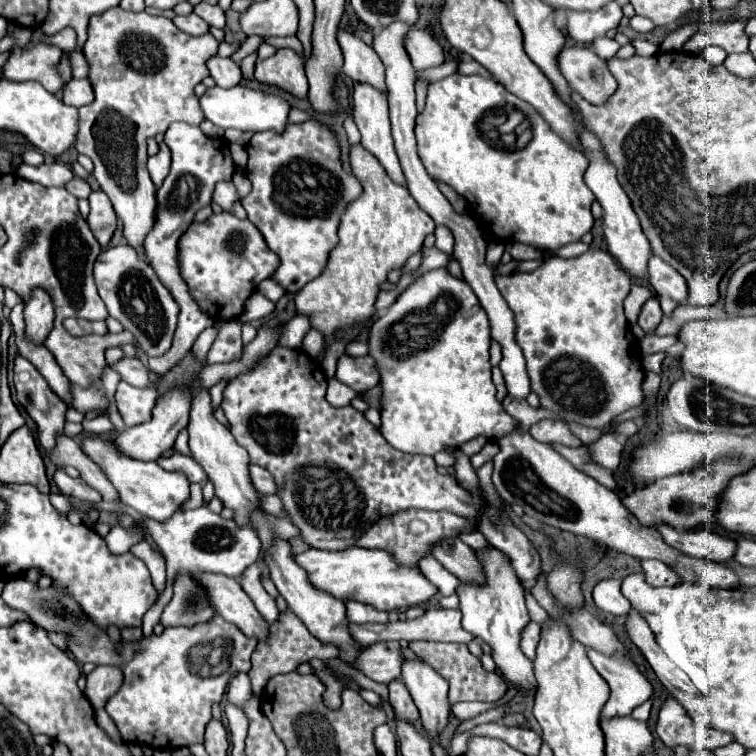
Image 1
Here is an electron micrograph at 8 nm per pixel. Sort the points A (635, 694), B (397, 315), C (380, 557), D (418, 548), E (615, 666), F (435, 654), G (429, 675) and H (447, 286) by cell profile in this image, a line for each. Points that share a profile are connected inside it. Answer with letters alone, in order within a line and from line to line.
A E
B H
C
D
F
G

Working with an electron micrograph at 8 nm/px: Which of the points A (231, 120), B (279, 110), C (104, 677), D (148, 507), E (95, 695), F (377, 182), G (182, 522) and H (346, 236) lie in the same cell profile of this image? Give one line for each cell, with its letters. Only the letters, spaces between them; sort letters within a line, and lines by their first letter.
A B
C E
D
F H
G

